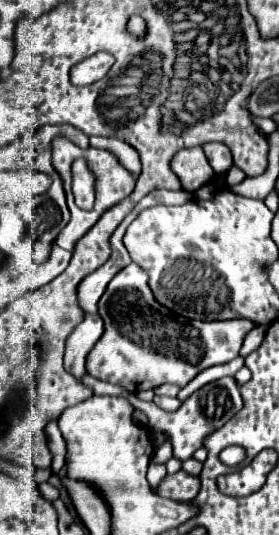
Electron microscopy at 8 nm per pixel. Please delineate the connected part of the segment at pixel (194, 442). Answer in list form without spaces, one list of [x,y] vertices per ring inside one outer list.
[[[85,375],[81,381],[83,381],[85,385],[89,385],[89,387],[95,391],[95,395],[123,397],[123,399],[127,399],[127,401],[133,405],[133,409],[141,409],[141,413],[147,415],[149,425],[151,425],[153,429],[157,427],[157,429],[161,429],[163,433],[169,433],[169,439],[171,439],[171,443],[173,443],[173,457],[177,457],[177,459],[181,459],[181,461],[193,457],[193,453],[203,447],[203,441],[205,441],[213,431],[217,431],[219,427],[223,427],[223,425],[231,419],[231,415],[235,415],[235,413],[243,407],[243,399],[241,399],[241,395],[239,395],[239,385],[237,385],[237,381],[231,379],[231,377],[219,379],[219,381],[215,381],[215,383],[209,383],[209,385],[201,387],[201,389],[195,391],[187,401],[183,401],[181,409],[177,409],[177,411],[173,411],[173,413],[165,413],[163,409],[159,409],[157,405],[153,405],[153,401],[141,401],[137,395],[127,393],[127,391],[125,391],[123,387],[119,387],[119,385],[103,383],[103,381],[97,381],[95,377],[89,377],[89,375]]]

